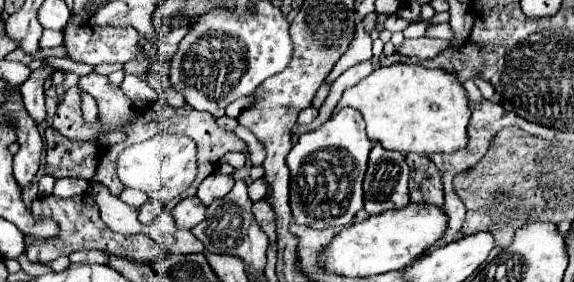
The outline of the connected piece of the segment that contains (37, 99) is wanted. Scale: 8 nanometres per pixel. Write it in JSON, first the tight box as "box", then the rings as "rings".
{"box":[22,63,58,123],"rings":[[[44,63],[40,69],[32,71],[30,79],[22,83],[22,99],[24,99],[24,107],[28,111],[28,115],[40,123],[44,117],[46,117],[46,111],[44,111],[44,83],[56,73],[58,69],[50,63]]]}

